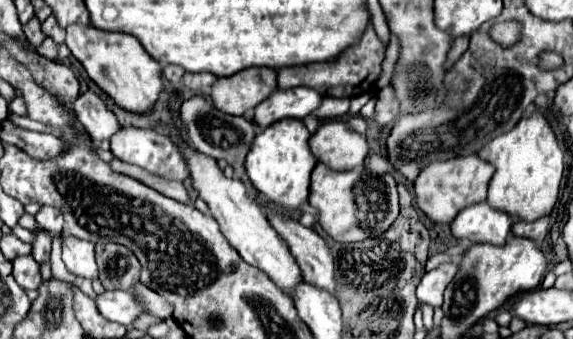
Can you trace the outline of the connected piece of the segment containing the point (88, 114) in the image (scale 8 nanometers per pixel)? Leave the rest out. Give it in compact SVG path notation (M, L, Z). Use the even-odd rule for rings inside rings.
M91 89L81 93L75 101L75 115L81 121L81 125L89 131L91 139L97 143L109 139L113 133L121 129L113 111L109 111L105 101Z

